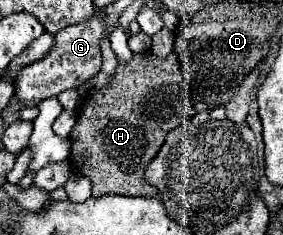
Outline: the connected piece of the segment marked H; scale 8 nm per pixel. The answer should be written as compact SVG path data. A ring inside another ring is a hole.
M171 52L167 58L157 58L155 54L145 58L143 54L133 54L129 64L119 64L113 82L87 98L83 114L77 116L77 124L69 136L71 156L69 164L77 176L87 176L93 182L93 196L121 194L121 196L155 196L157 190L145 180L147 164L157 156L165 142L165 134L175 130L181 122L195 114L183 70L179 66L179 56Z

